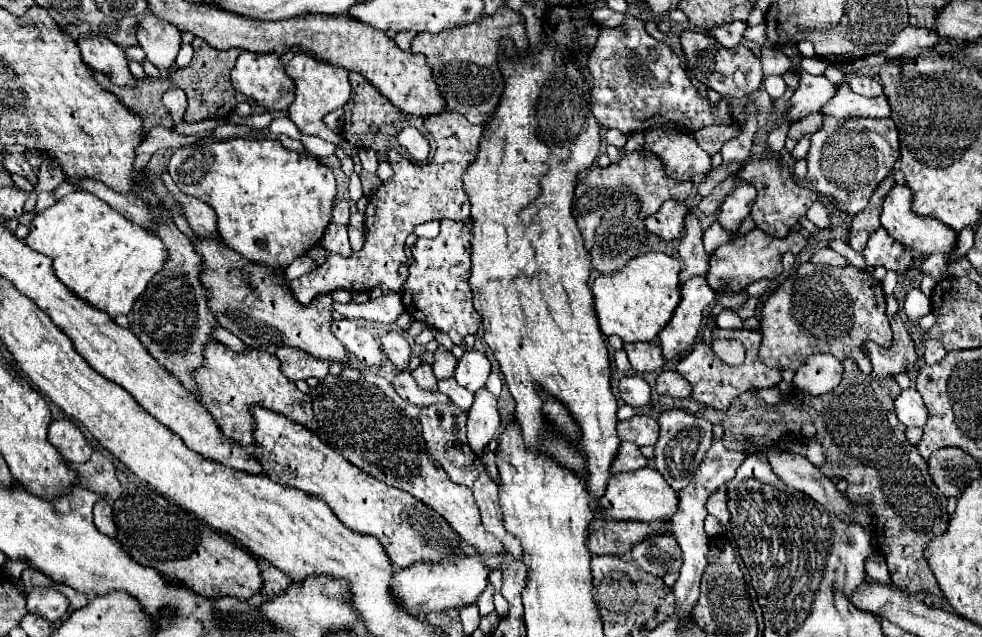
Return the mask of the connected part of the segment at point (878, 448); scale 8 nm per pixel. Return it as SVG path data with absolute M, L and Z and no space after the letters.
M852 358L844 362L844 378L838 388L824 396L812 396L804 390L794 390L784 402L770 406L756 392L744 392L728 410L704 408L698 400L674 400L674 406L686 408L704 416L712 424L724 426L724 444L728 450L756 450L772 446L780 438L794 434L796 438L814 436L826 454L826 464L820 468L828 478L840 476L848 482L846 494L856 502L868 502L876 516L874 538L886 558L894 586L908 594L932 594L946 602L936 576L924 560L924 548L948 528L946 498L934 484L926 460L908 444L906 426L898 420L894 398L900 396L896 380L876 380L858 370Z

